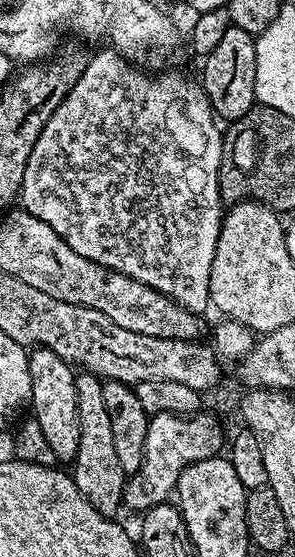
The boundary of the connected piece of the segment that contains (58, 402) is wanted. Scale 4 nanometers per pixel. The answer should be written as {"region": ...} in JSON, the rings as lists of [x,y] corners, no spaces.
{"region":[[[33,349],[28,356],[32,373],[32,400],[34,417],[40,422],[42,433],[49,440],[57,463],[68,464],[78,452],[78,396],[76,395],[76,374],[73,367],[67,365],[54,352]]]}

